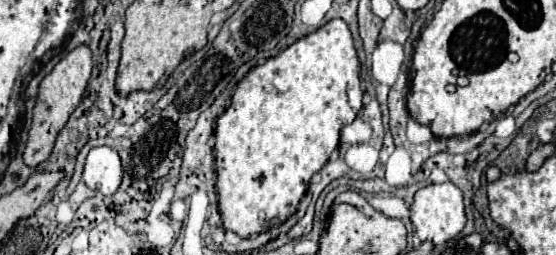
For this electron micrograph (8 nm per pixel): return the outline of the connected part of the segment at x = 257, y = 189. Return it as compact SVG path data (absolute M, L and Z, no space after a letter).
M332 19L318 31L298 39L280 55L254 67L232 95L230 107L218 117L216 137L216 185L224 227L250 237L264 233L272 223L284 223L296 213L314 173L318 173L340 145L340 129L352 123L362 109L360 61L350 29L342 19Z

